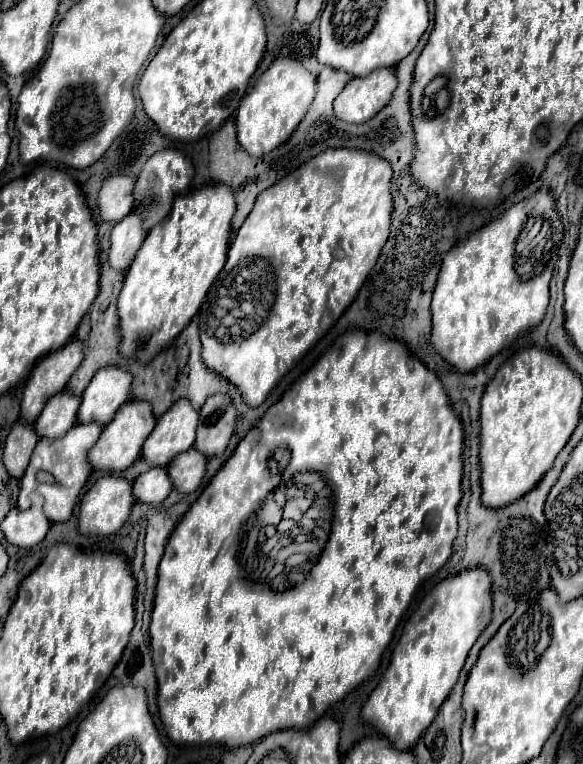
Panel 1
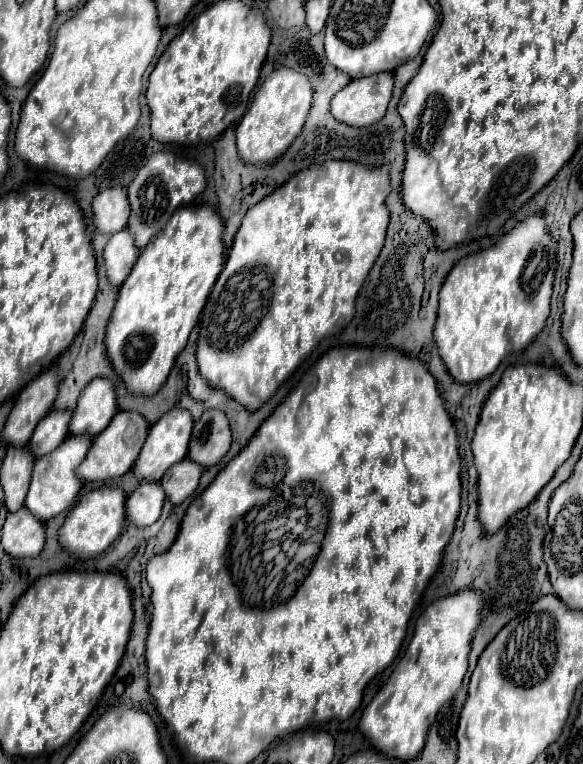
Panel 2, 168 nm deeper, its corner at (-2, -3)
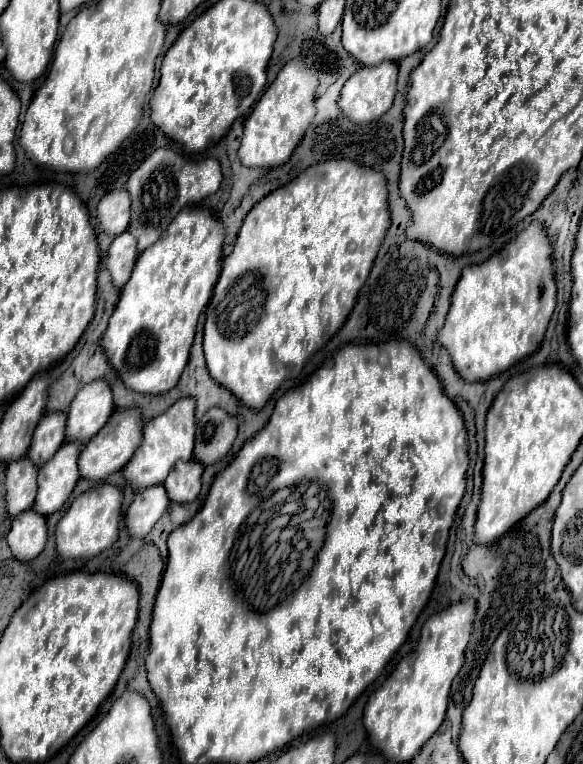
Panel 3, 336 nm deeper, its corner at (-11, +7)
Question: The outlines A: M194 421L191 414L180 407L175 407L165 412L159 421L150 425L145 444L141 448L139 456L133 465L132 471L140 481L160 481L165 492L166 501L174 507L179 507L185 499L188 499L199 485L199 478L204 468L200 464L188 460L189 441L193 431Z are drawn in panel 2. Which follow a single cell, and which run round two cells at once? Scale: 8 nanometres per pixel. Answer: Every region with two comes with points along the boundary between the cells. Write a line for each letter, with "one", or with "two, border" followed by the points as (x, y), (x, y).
A: two, border (187, 457), (185, 456), (177, 461), (160, 480)

